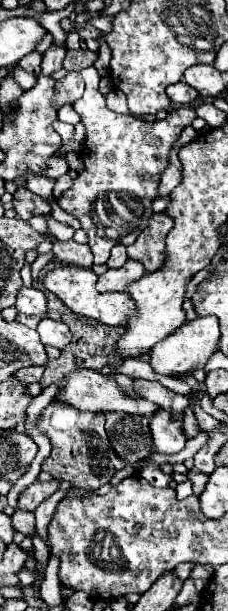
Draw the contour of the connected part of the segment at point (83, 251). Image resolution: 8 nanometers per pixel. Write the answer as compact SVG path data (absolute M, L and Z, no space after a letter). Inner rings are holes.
M73 240L69 242L55 242L53 244L55 264L57 266L81 266L81 268L93 268L93 256L89 250L89 244L77 244Z

